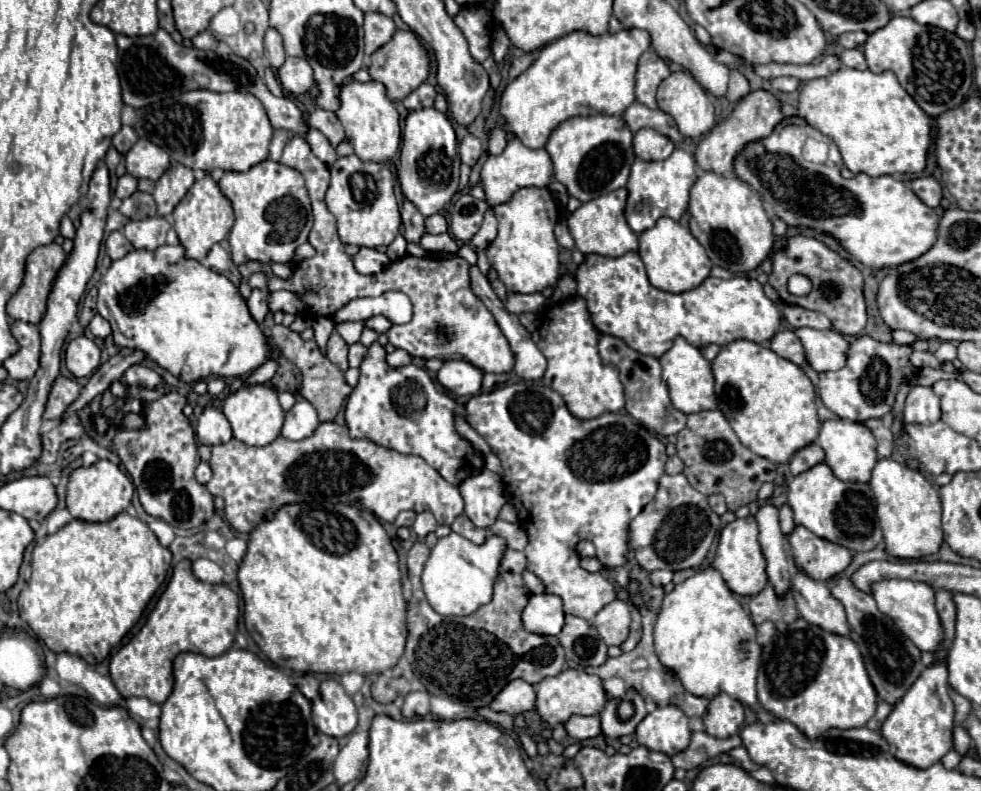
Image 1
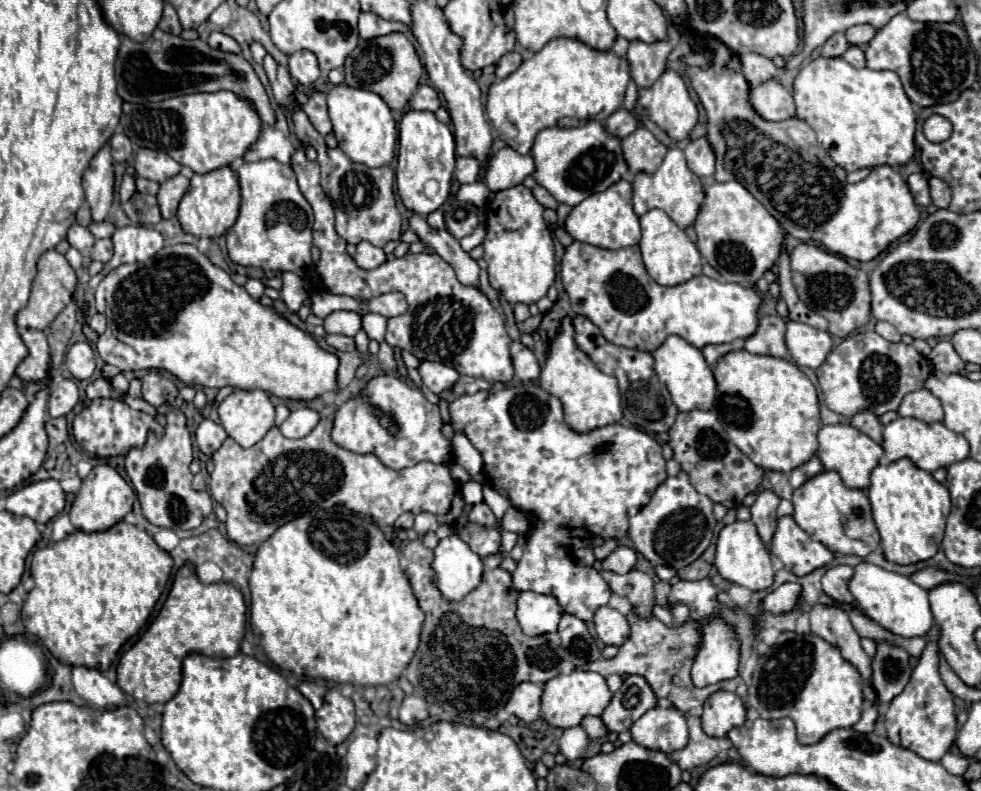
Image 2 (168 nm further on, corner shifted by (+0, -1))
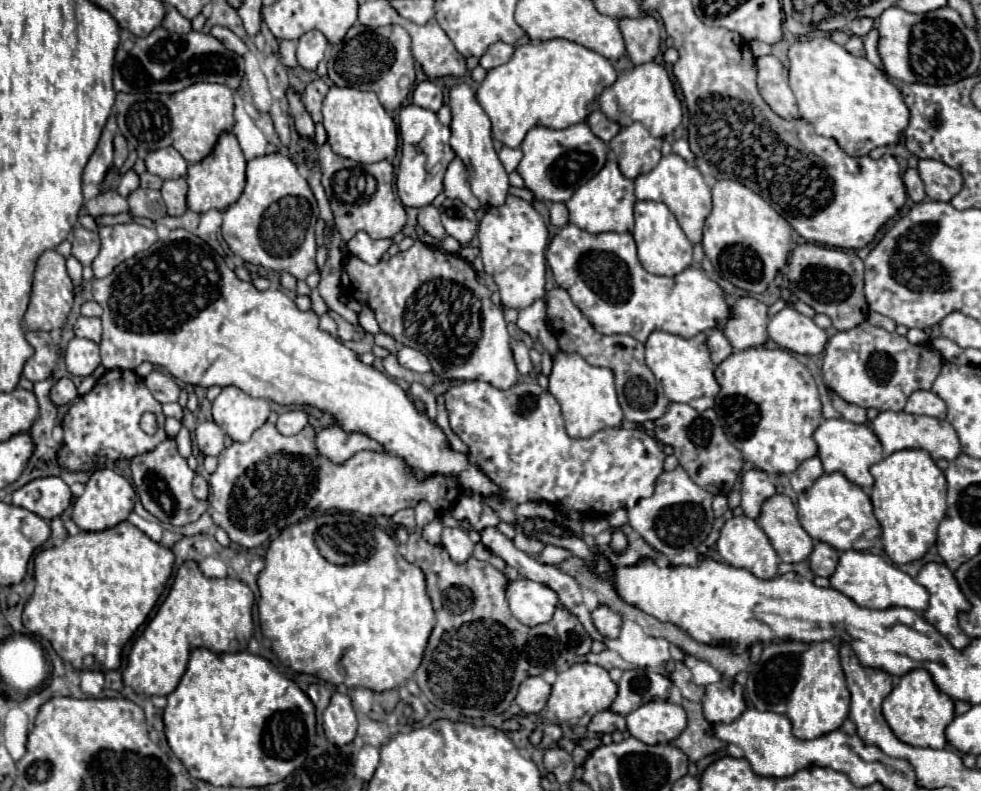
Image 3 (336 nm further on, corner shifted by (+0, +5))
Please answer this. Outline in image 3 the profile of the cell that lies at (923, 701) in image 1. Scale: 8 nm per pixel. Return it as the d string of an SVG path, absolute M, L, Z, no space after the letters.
M916 668L916 670L910 670L908 674L902 676L900 684L884 700L882 712L884 712L884 718L898 740L902 740L910 746L940 750L946 744L944 730L954 718L954 700L934 684L932 674L928 670Z

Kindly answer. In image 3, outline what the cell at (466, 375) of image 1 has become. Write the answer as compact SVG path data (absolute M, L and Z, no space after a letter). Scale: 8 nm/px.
M402 346L396 356L398 356L398 362L400 362L404 368L412 370L412 372L420 372L420 374L430 372L430 362L428 362L428 358L426 358L420 350Z

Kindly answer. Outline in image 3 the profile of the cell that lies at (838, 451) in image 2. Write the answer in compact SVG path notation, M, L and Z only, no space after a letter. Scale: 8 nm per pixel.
M832 418L832 420L824 420L816 428L814 440L818 444L818 456L822 460L824 472L828 472L828 474L842 472L850 482L854 482L862 488L870 488L874 484L874 478L870 474L870 466L874 462L882 460L882 444L878 442L878 436L870 430L870 426L854 424L844 418Z

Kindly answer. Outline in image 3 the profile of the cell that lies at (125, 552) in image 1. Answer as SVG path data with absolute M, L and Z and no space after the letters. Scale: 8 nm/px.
M130 522L102 532L78 532L62 546L36 554L36 588L24 606L22 622L28 632L46 638L56 654L76 670L116 670L124 644L156 606L172 564L172 550L156 544Z

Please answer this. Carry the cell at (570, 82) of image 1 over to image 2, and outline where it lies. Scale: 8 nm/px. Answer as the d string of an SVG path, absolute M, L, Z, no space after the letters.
M556 38L532 58L522 60L508 78L490 86L486 114L500 140L518 154L528 154L536 134L544 128L576 128L588 120L604 122L622 106L628 80L626 58L618 58L614 52L598 52L580 40Z

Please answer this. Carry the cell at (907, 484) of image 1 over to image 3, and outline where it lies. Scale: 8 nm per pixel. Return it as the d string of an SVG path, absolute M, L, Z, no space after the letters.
M898 450L870 468L874 486L870 500L882 526L884 550L894 564L920 560L938 536L938 524L946 514L946 478L926 450Z

